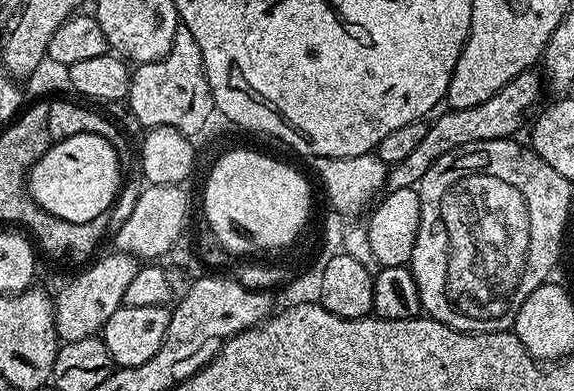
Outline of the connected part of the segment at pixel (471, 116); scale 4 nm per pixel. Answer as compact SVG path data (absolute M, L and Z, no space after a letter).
M529 69L523 74L518 74L512 82L505 84L505 88L501 88L501 92L489 96L489 100L485 100L485 104L477 104L477 108L448 109L447 114L441 115L435 123L432 121L427 127L421 144L417 144L417 149L411 155L405 156L405 160L390 167L385 183L386 189L418 187L425 172L429 172L429 168L437 160L441 160L441 156L445 156L465 144L477 144L485 140L501 140L518 135L515 133L522 128L523 121L527 117L530 119L533 111L540 105L539 97L543 94L543 86L545 90L544 79L539 79L535 73L534 69Z

